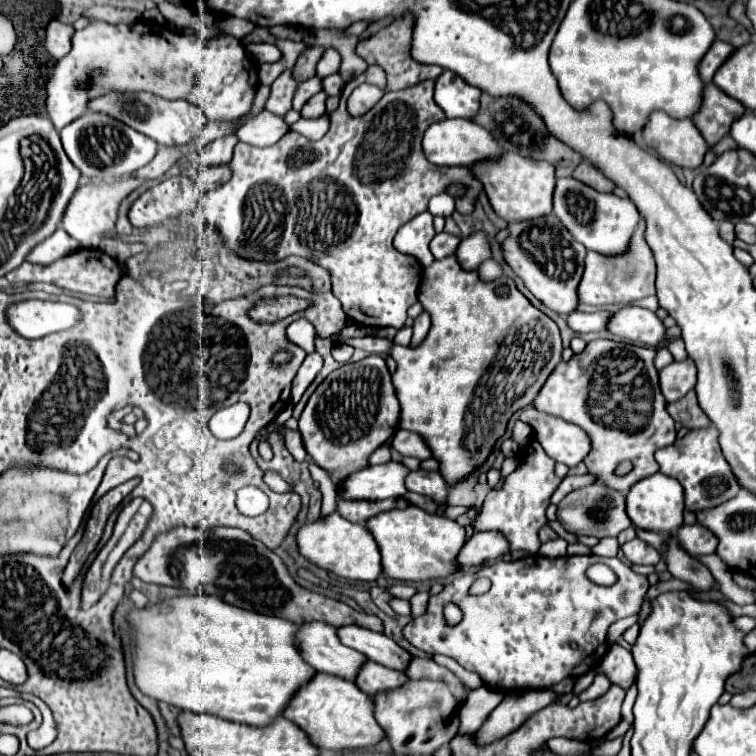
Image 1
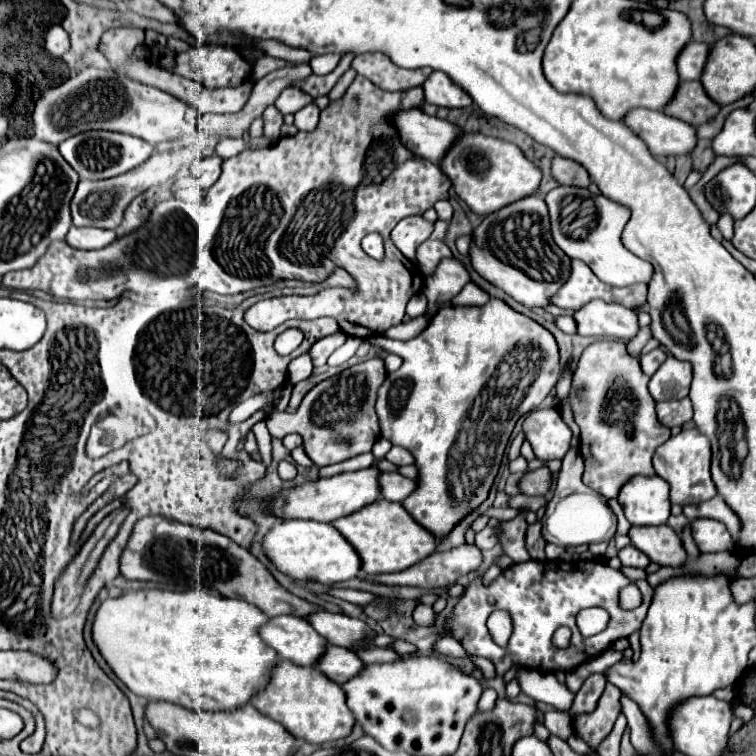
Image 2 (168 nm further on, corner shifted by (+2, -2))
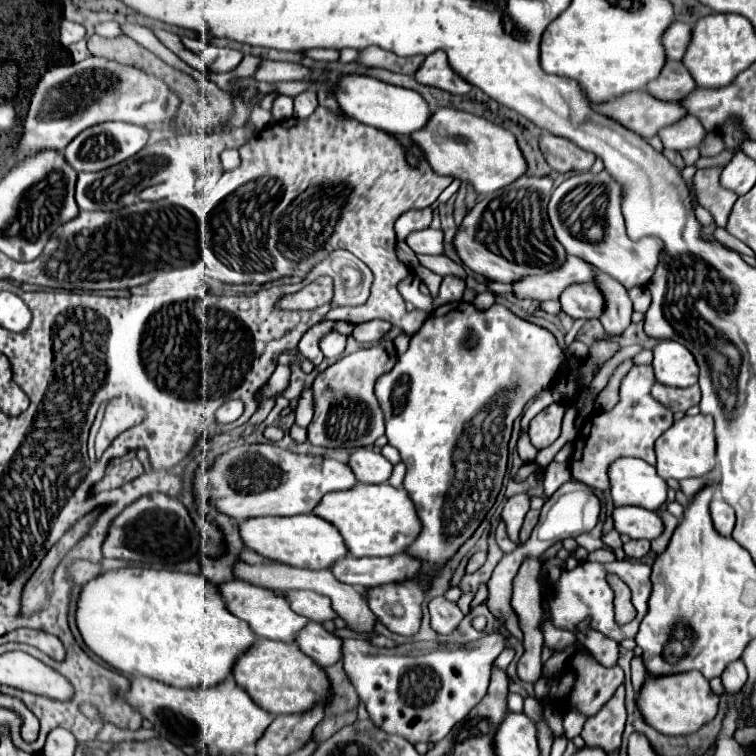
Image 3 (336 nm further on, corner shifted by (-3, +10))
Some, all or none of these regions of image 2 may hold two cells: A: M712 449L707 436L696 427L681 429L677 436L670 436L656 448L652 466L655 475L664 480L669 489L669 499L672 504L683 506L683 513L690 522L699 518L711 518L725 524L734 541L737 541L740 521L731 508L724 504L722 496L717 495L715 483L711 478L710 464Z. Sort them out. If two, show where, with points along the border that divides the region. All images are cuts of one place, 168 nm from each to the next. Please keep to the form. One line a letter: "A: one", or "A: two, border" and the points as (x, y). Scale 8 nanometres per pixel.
A: two, border (716, 495), (697, 503), (686, 503), (683, 506)

